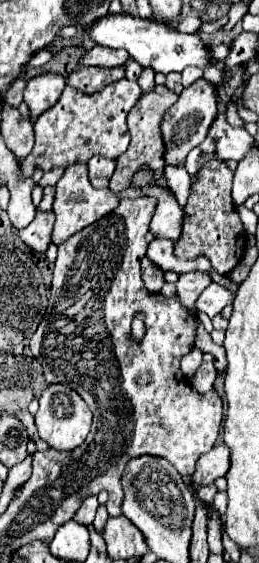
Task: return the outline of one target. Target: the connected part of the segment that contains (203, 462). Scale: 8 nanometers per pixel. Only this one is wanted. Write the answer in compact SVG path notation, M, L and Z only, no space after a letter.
M225 444L215 446L211 452L197 460L197 468L191 476L191 484L211 484L229 470L229 450Z

